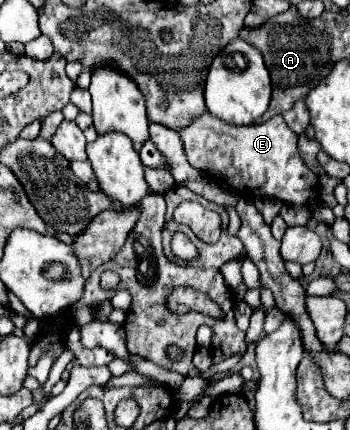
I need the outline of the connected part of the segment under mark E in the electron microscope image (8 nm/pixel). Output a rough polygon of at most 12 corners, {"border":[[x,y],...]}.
{"border":[[204,112],[178,130],[192,168],[244,198],[310,204],[318,176],[284,118]]}

